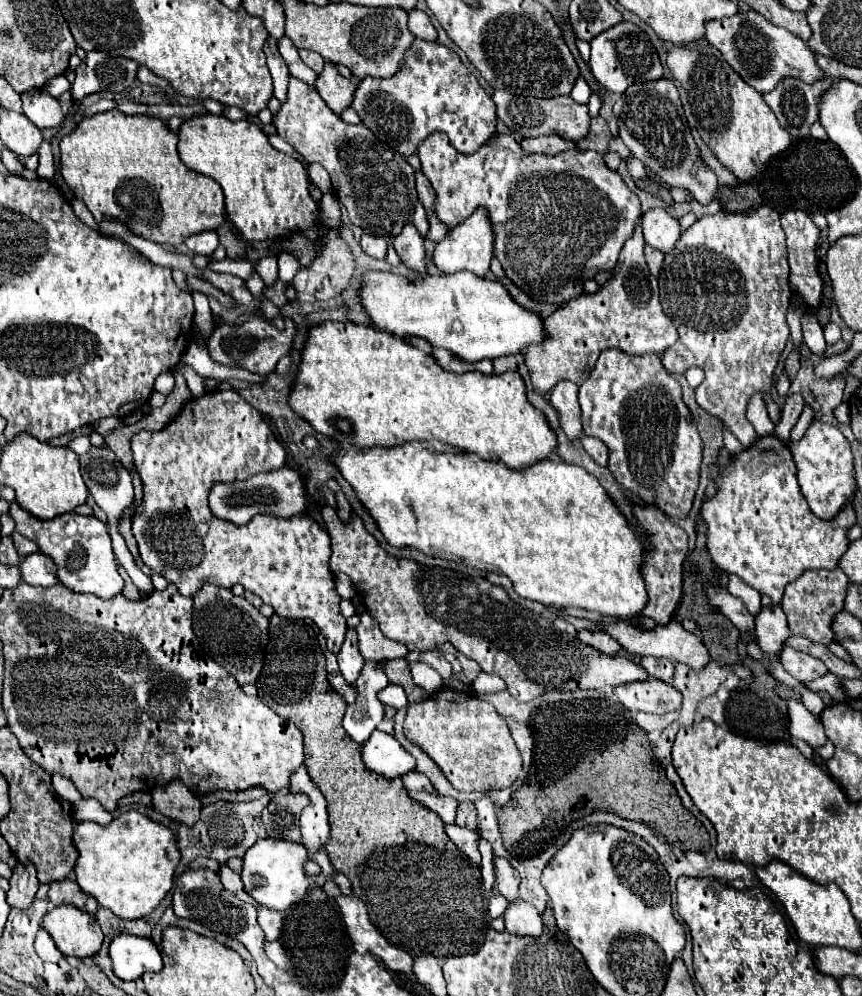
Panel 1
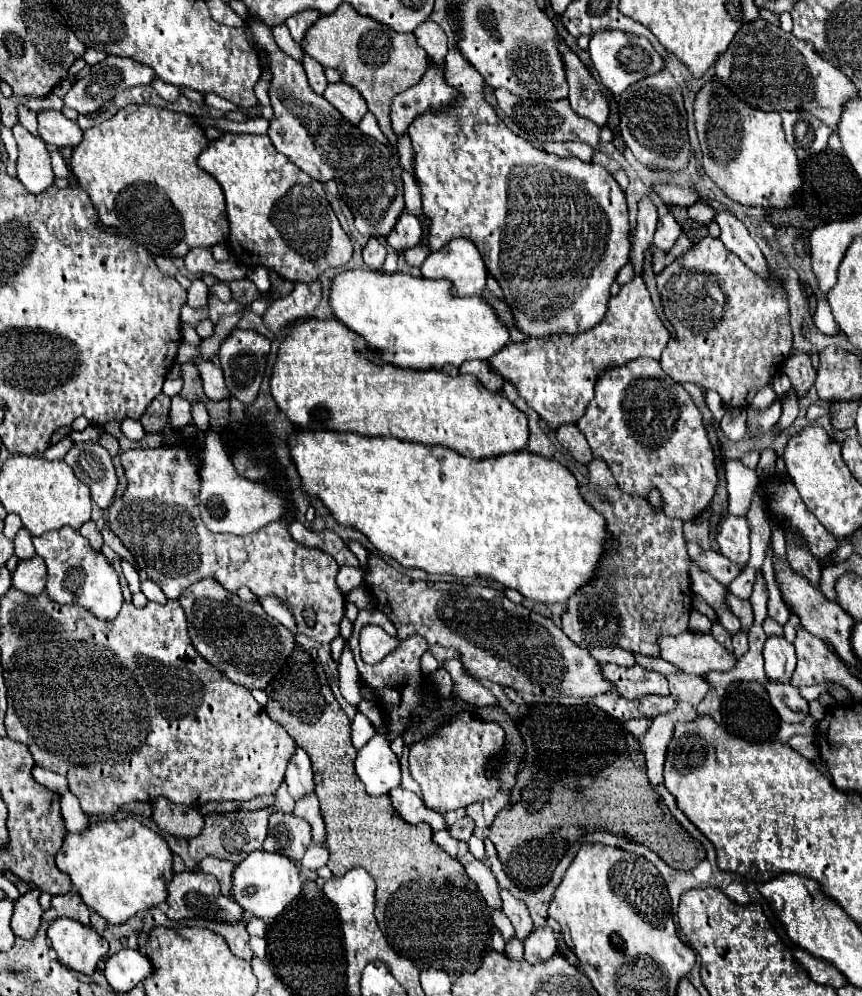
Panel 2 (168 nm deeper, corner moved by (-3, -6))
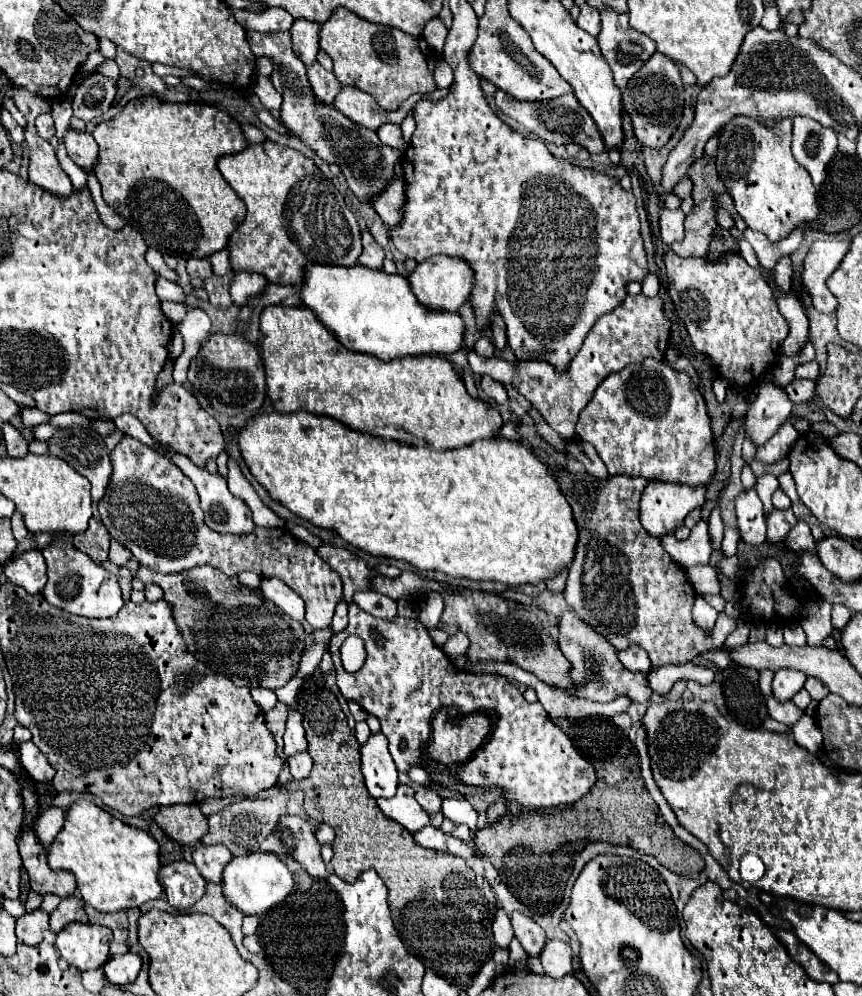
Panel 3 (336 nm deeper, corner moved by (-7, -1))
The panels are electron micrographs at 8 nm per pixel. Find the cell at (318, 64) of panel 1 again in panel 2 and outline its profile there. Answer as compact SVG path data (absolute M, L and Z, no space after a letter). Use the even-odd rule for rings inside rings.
M310 55L304 57L302 65L304 65L304 69L306 69L308 83L310 83L312 91L318 93L318 95L322 95L324 89L326 89L326 85L328 85L328 81L326 81L326 77L324 77L324 67L322 67L318 61L314 61Z

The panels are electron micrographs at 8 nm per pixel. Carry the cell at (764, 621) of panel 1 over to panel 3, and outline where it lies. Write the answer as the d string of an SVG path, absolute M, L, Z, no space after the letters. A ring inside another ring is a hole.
M780 668L774 672L774 682L772 682L772 690L774 690L774 698L778 702L784 700L792 700L792 696L804 686L804 672L800 670L790 670L790 668Z

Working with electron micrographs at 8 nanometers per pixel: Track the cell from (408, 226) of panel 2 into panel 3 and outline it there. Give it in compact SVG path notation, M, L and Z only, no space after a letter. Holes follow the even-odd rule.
M394 180L388 186L388 192L384 192L384 196L380 196L380 200L376 200L376 204L372 206L388 228L396 228L404 220L404 212L402 212L404 204L406 204L404 182Z

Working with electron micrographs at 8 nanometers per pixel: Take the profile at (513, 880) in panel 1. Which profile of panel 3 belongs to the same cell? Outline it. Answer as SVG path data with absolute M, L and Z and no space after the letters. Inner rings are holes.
M518 910L512 912L510 920L512 920L512 926L514 926L514 936L520 940L522 948L530 956L538 956L542 946L544 946L544 940L546 940L544 930L530 916L526 916L526 914L518 912Z

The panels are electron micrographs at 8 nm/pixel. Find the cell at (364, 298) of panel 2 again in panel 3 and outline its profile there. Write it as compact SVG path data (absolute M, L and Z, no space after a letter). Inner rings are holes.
M316 264L308 266L300 296L302 304L314 310L348 350L372 354L384 362L406 356L448 356L464 350L466 328L462 314L422 306L402 274L386 274L360 264Z

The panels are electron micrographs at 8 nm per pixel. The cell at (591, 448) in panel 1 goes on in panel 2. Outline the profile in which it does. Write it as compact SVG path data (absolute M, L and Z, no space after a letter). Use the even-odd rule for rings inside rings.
M594 459L590 465L588 465L588 483L586 483L586 489L582 491L582 497L584 497L584 501L588 501L588 505L592 505L592 509L596 509L596 513L600 513L602 517L604 517L604 521L606 521L606 529L608 529L608 535L618 543L616 547L608 547L606 549L606 553L604 553L604 557L600 559L600 565L598 565L598 573L592 577L592 581L588 581L588 585L584 585L584 589L580 589L578 593L574 593L570 599L568 599L568 607L566 607L566 611L562 613L562 631L576 643L576 645L580 645L580 647L584 647L584 649L592 649L592 647L604 647L604 645L616 645L616 647L624 647L624 649L628 649L628 651L632 651L632 653L640 653L640 655L646 655L646 657L660 657L660 647L658 647L658 637L660 635L680 635L680 633L686 633L686 631L694 631L690 625L688 625L688 617L690 617L690 601L692 601L692 591L690 591L690 577L688 577L688 551L686 551L686 539L684 539L684 535L682 535L682 521L672 521L672 519L668 519L664 513L658 513L658 515L652 515L652 509L650 509L650 505L648 505L648 501L644 499L644 497L636 497L636 495L628 495L628 493L624 493L618 485L616 485L616 481L614 481L614 477L612 477L612 473L610 473L610 469L608 469L608 465L602 461L602 459Z

